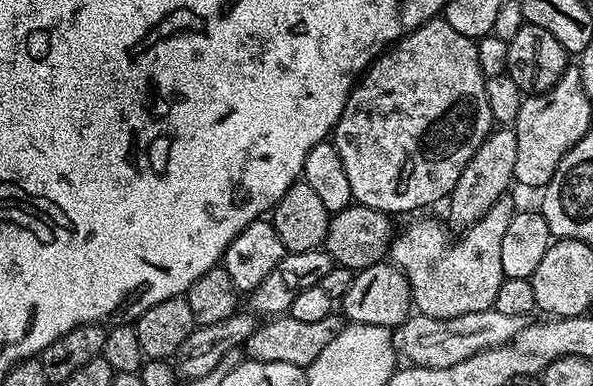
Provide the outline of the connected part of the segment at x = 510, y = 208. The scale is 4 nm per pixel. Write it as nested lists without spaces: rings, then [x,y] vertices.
[[[501,197],[486,215],[458,235],[460,237],[455,241],[450,238],[451,230],[445,224],[442,226],[430,217],[412,222],[391,240],[388,257],[393,264],[402,267],[406,257],[422,257],[408,269],[412,305],[421,316],[452,319],[450,313],[468,315],[494,307],[496,291],[500,291],[504,279],[500,267],[500,243],[504,243],[504,231],[508,231],[508,223],[512,223],[516,212],[511,197]]]

